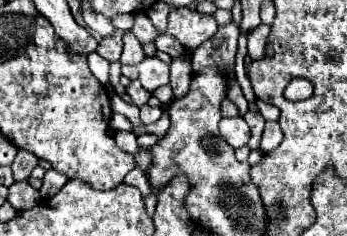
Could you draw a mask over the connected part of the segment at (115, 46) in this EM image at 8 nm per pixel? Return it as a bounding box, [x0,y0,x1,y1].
[97,31,123,63]

